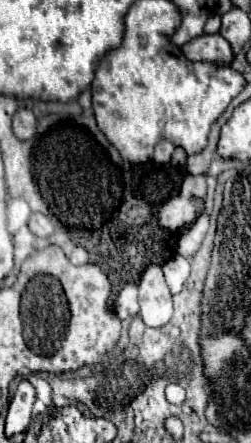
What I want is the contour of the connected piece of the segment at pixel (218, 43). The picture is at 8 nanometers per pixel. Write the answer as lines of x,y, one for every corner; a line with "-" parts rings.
219,33
191,39
181,49
189,61
209,61
217,65
229,65
235,59
229,41

